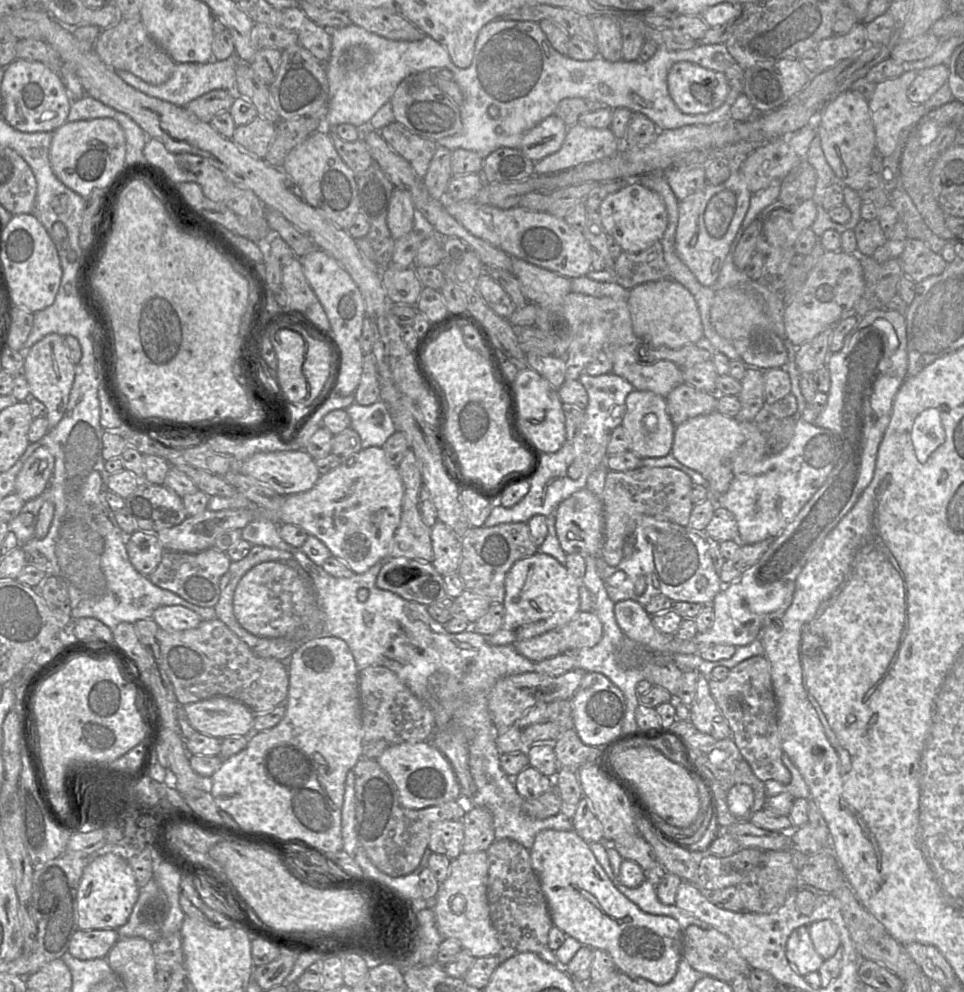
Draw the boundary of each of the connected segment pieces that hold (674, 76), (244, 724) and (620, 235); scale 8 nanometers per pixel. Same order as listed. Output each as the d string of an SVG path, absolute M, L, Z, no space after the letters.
M688 61L672 65L667 84L674 103L683 113L690 115L718 109L730 91L725 74Z
M215 696L183 706L189 724L197 732L224 739L253 736L254 714L242 702L226 696Z
M638 180L628 181L601 202L599 210L602 224L609 235L629 253L642 252L661 241L668 226L668 214L661 197Z

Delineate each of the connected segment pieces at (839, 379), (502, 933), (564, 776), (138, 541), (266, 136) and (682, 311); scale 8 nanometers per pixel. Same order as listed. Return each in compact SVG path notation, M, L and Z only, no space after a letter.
M875 309L868 312L859 319L857 326L846 338L843 347L830 354L826 365L831 377L831 387L827 392L827 405L810 423L827 428L840 436L842 440L840 458L823 485L803 506L793 521L773 537L759 561L746 570L737 581L724 584L723 589L715 596L711 604L715 615L711 629L706 633L698 632L690 640L680 640L674 635L660 632L652 623L652 616L639 603L633 600L623 600L615 603L614 615L618 626L628 639L654 653L670 656L696 654L717 644L729 644L735 647L746 646L759 639L762 629L787 610L791 605L796 579L801 570L816 553L831 530L856 505L872 480L878 448L890 421L894 398L907 377L908 351L904 314L887 309Z
M496 840L486 851L488 856L487 900L492 925L497 933L499 964L522 952L535 954L548 947L548 934L554 926L546 898L534 871L530 850L512 840Z
M559 768L557 773L549 778L554 780L554 788L561 798L560 813L571 819L579 801L585 797L578 776L573 770Z
M137 530L130 535L127 543L129 560L135 569L145 576L157 568L164 551L157 533Z
M257 116L248 124L236 126L231 140L251 154L264 158L275 131L276 123L271 123Z
M671 279L646 282L630 289L627 299L633 328L637 336L654 346L680 348L696 344L713 350L704 336L701 314L694 296L680 283Z

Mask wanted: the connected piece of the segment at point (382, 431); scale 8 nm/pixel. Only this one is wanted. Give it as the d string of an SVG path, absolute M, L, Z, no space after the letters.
M381 399L370 405L354 402L346 411L351 418L350 427L361 437L362 448L382 447L397 430L389 405Z

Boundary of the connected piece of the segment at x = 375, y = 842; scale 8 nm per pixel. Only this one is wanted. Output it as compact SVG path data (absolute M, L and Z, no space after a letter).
M360 758L354 766L353 772L355 774L354 798L358 840L371 863L381 872L391 877L406 876L417 870L427 851L430 829L435 823L461 821L467 813L468 807L462 800L419 810L405 808L399 801L398 791L394 782L376 760Z

